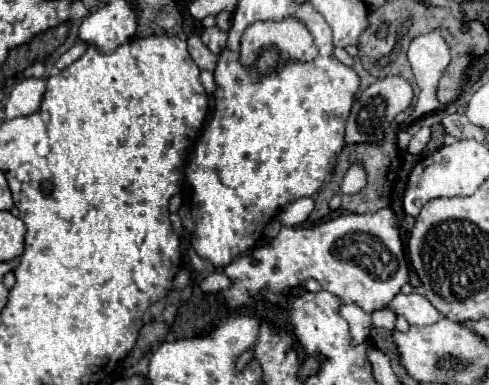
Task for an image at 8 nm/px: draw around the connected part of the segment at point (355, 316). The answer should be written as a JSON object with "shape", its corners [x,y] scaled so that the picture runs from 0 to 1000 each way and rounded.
{"shape":[[[701,790],[697,795],[697,821],[710,831],[714,842],[714,862],[718,862],[718,894],[738,894],[742,878],[755,873],[759,857],[759,821],[751,810],[742,810],[730,790]]]}

